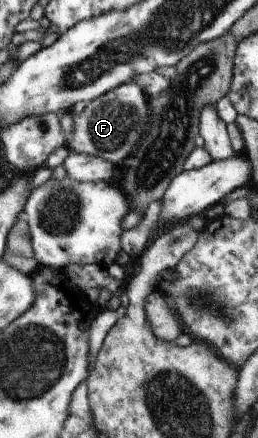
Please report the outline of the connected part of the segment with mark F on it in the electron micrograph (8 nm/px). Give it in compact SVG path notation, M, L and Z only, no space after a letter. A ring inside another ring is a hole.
M133 81L117 86L95 101L90 101L77 115L71 115L73 130L67 147L75 153L97 156L116 164L127 157L144 135L147 125L147 95Z

